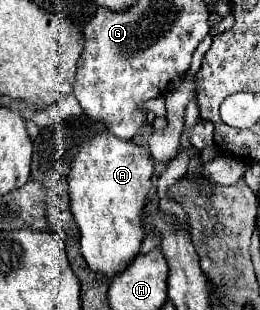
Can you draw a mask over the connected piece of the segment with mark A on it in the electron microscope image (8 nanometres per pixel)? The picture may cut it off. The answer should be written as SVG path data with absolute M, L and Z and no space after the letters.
M111 132L95 134L91 140L85 140L79 146L79 152L73 156L69 164L69 198L71 198L71 212L81 232L81 254L91 270L103 272L107 278L121 272L133 258L139 254L141 240L143 240L143 224L141 224L141 210L147 200L153 196L153 160L149 158L147 150L137 146L135 142L125 142L113 136Z

